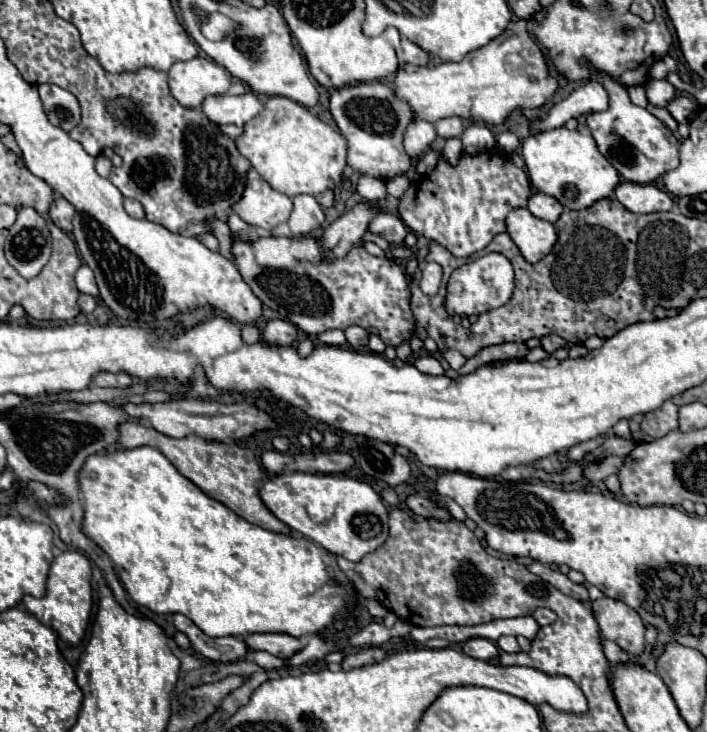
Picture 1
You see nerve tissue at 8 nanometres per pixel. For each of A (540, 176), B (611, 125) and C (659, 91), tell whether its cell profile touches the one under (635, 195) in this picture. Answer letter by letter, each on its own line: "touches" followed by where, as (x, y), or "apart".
A: touches (616, 187)
B: touches (639, 183)
C: apart

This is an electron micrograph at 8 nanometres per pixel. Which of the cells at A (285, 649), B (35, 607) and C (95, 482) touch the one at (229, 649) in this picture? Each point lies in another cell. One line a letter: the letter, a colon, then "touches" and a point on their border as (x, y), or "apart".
A: touches (245, 644)
B: apart
C: touches (203, 629)

